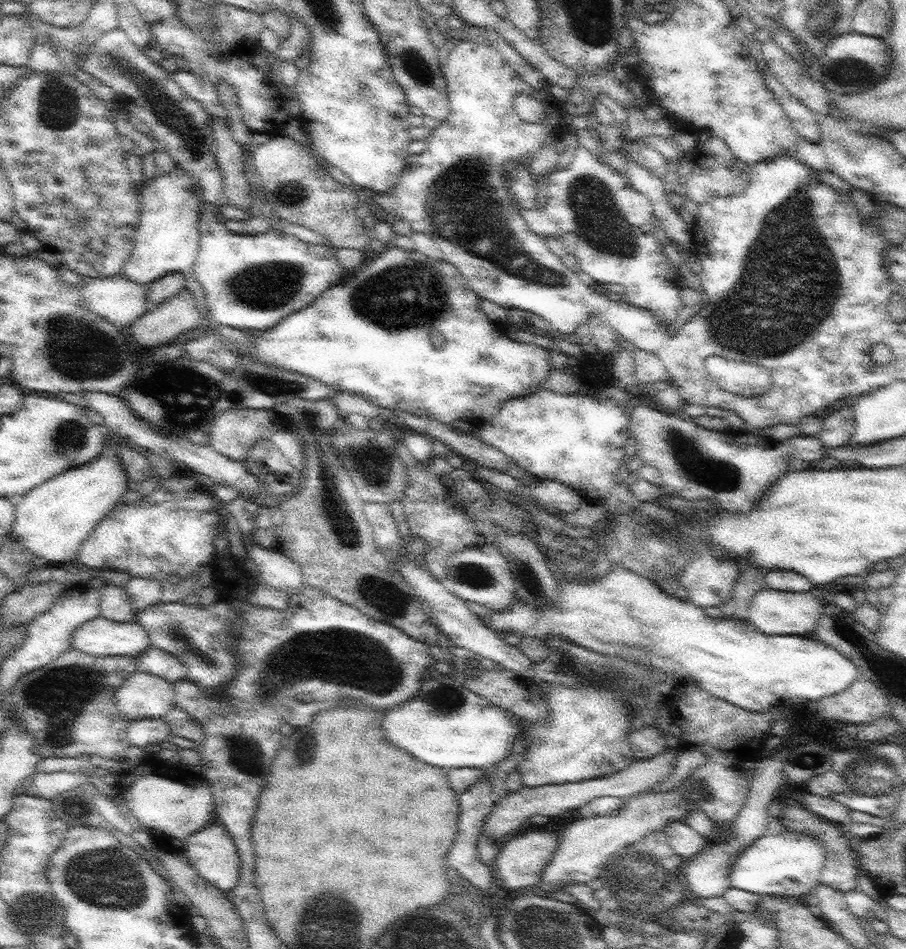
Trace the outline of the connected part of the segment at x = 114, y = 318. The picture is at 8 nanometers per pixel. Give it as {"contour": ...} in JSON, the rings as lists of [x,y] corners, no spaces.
{"contour":[[[122,272],[108,278],[85,279],[79,290],[82,302],[90,312],[110,320],[114,326],[122,330],[129,330],[130,326],[148,311],[148,286],[132,282]]]}

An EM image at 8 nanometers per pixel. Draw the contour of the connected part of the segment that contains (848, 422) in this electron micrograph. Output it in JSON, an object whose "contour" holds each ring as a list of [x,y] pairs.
{"contour":[[[843,407],[822,418],[822,427],[817,438],[826,450],[839,448],[849,442],[853,428],[855,428],[854,412]]]}

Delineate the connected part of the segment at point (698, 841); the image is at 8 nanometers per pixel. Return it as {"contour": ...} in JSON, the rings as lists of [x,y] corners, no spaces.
{"contour":[[[685,820],[668,823],[664,827],[664,832],[672,849],[686,861],[698,855],[710,844],[710,838],[696,832]]]}

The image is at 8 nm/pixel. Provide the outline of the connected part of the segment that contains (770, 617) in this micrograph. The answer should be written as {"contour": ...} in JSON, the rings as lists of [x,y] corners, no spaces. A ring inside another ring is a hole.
{"contour":[[[768,587],[768,590],[757,592],[750,603],[749,620],[768,636],[782,635],[812,635],[816,628],[816,623],[822,615],[822,600],[812,596],[811,590],[804,592],[794,592],[786,590],[774,590]]]}

